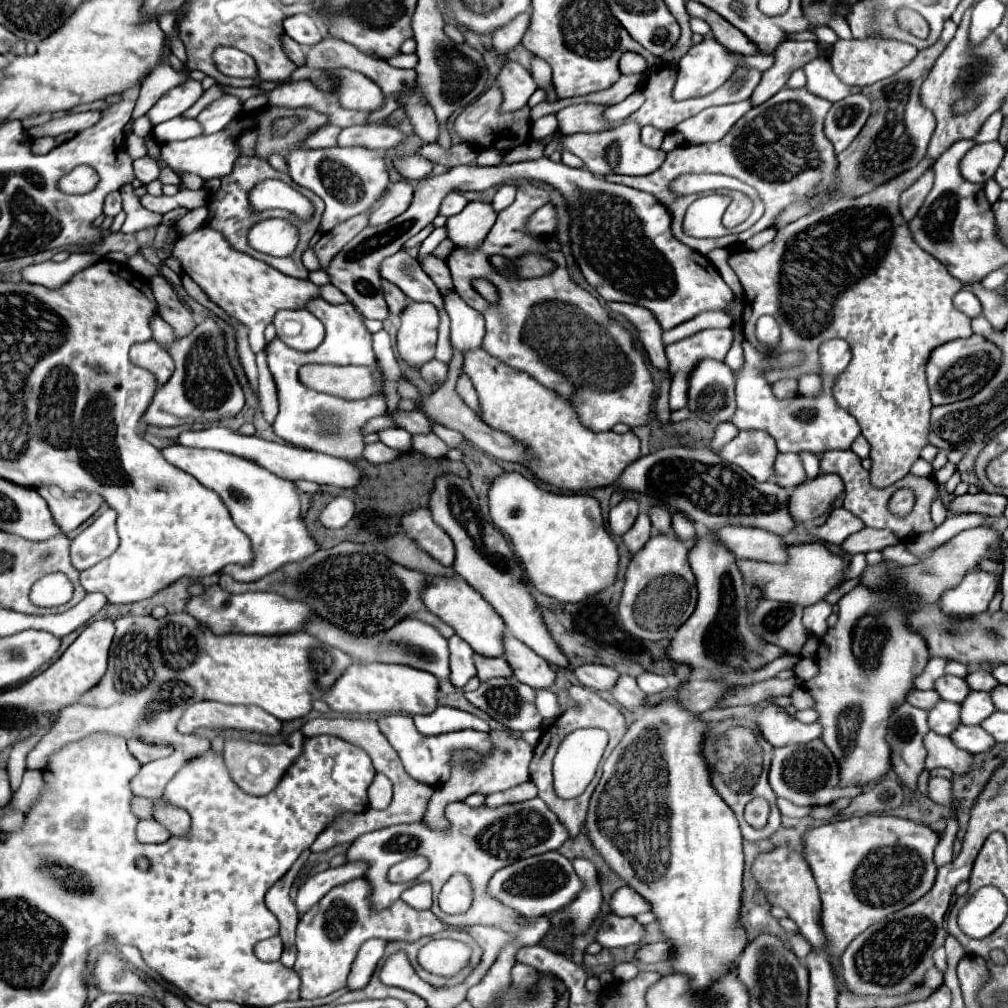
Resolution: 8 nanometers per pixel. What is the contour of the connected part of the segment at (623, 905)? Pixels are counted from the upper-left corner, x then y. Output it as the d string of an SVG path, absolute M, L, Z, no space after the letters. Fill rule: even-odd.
M621 887L615 891L615 895L611 897L611 911L615 915L631 915L631 917L637 917L639 913L645 913L645 911L651 911L651 905L635 893L635 889L631 887Z

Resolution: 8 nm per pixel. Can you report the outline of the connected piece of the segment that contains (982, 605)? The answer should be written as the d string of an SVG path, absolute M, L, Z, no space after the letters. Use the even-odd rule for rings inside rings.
M971 571L961 581L961 585L943 595L941 611L955 619L979 615L987 611L995 591L997 591L997 581L993 573Z

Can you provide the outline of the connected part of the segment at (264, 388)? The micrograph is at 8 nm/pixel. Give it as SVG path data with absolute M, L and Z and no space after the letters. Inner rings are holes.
M261 351L257 353L257 369L259 369L259 403L261 403L261 413L265 417L267 423L273 423L275 415L277 415L277 389L275 389L275 381L269 373L267 367L267 353Z

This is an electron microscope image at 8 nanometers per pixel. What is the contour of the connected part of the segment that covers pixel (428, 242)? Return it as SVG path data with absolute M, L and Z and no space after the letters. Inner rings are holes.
M441 227L441 229L435 229L423 243L421 243L421 249L419 249L419 259L421 255L429 255L435 251L435 247L447 237L447 227Z

